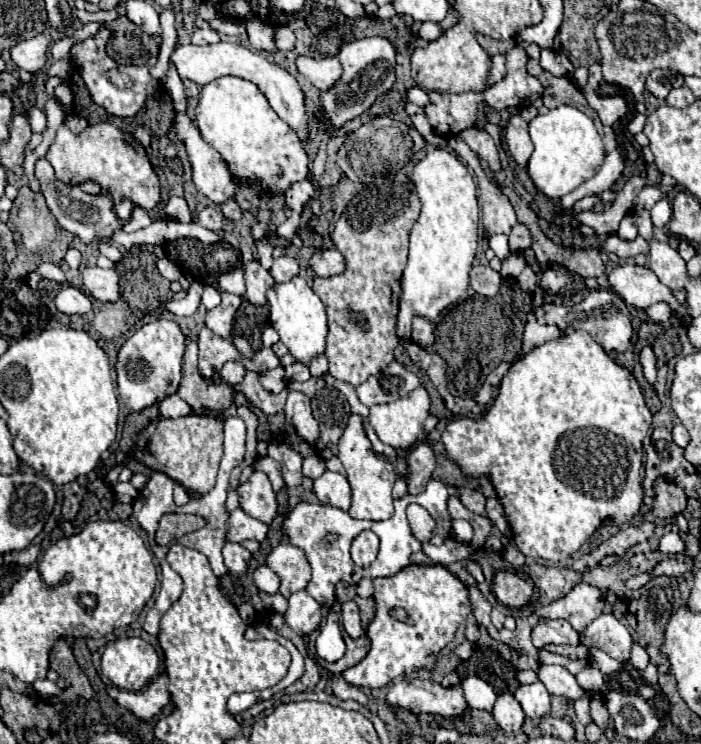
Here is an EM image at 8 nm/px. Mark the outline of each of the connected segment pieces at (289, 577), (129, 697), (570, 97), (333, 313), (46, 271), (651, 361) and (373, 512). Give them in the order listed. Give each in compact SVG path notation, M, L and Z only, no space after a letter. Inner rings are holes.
M280 542L266 558L266 566L280 576L280 594L286 598L292 592L304 590L310 580L310 564L304 550L290 542Z
M158 674L140 692L128 692L128 690L119 689L112 684L108 684L106 690L120 706L128 708L134 716L138 716L140 720L150 720L152 716L156 716L170 702L166 684L168 684L168 676Z
M534 60L532 64L528 62L528 72L532 76L536 76L544 86L544 94L542 94L544 106L550 108L550 106L560 106L560 104L570 104L570 106L582 110L586 116L590 116L598 130L604 130L604 124L600 122L596 110L586 102L582 92L568 78L556 78L550 72L546 72L544 68L542 70L534 70L534 68L540 68L538 60Z
M400 170L396 174L388 174L366 184L356 196L352 196L346 210L338 218L332 232L332 242L346 258L346 272L330 278L316 276L312 286L316 296L326 306L328 338L324 354L330 364L328 372L336 380L348 382L354 387L360 386L370 374L380 372L380 368L388 366L394 360L394 348L398 346L396 316L398 316L400 278L408 256L408 234L418 216L420 216L420 200L414 192L410 176L404 170Z
M42 262L42 264L38 264L38 270L36 270L42 278L46 278L46 280L54 280L54 282L66 282L66 276L64 276L64 272L56 266L56 264L52 264L52 262Z
M644 346L642 352L640 352L640 364L644 368L644 376L650 384L656 382L656 356L654 356L654 350L650 346Z
M350 416L350 422L340 438L340 462L346 470L350 488L352 488L352 506L348 510L348 514L352 518L360 518L360 520L388 520L394 512L394 498L392 498L392 486L396 482L396 472L392 468L392 464L380 456L376 456L376 452L372 450L370 440L364 434L362 428L362 420L360 416Z

